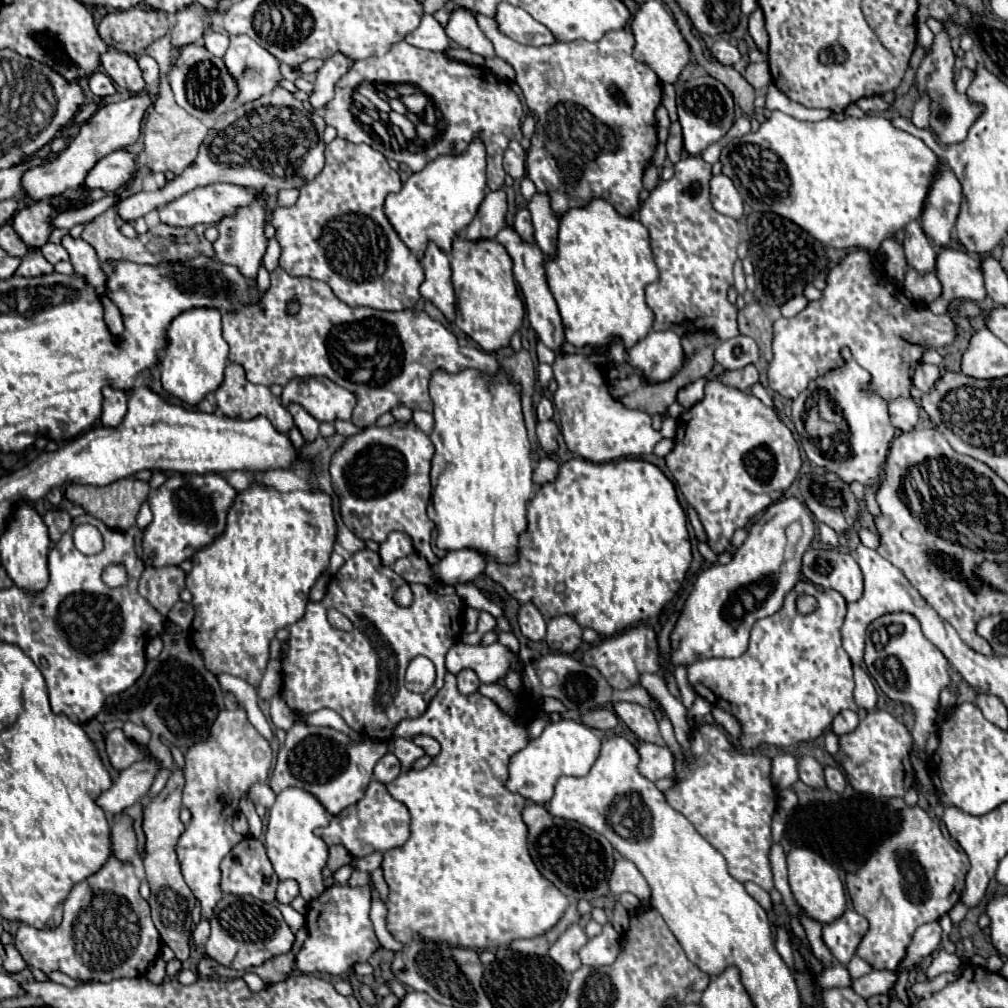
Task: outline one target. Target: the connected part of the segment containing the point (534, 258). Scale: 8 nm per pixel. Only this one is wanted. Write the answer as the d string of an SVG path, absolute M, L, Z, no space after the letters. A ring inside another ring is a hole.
M503 229L497 233L495 237L505 249L507 253L511 255L513 259L513 275L525 295L525 305L527 305L527 317L531 321L531 327L535 329L535 333L539 335L539 339L551 347L555 353L559 353L559 347L563 343L563 325L561 325L561 317L559 317L559 311L557 311L557 305L555 305L555 299L547 287L547 281L545 281L545 271L543 271L543 253L539 253L539 247L533 247L529 243L523 243L521 237L513 231L513 229Z

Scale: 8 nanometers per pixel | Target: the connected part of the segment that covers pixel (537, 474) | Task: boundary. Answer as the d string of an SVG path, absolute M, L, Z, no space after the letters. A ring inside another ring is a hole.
M543 457L541 461L539 461L539 465L537 465L537 469L533 471L533 483L537 485L537 487L541 487L541 485L545 485L547 481L555 481L555 477L559 475L559 461L555 459L555 457Z

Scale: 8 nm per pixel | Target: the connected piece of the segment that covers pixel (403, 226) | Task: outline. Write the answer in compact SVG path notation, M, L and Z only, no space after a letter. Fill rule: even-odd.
M475 139L463 153L437 157L423 171L413 173L399 193L387 195L385 215L413 253L423 255L429 241L435 241L441 251L449 253L453 237L471 223L485 191L485 145L481 139Z

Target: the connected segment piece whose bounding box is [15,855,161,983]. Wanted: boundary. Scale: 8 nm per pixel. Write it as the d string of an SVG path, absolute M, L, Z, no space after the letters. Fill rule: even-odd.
M111 855L97 873L71 889L63 905L61 925L41 931L27 923L19 923L15 939L15 947L23 959L43 973L57 969L75 981L103 983L121 977L145 975L161 949L159 933L151 921L149 903L139 893L135 867L129 861L119 861L115 855Z

